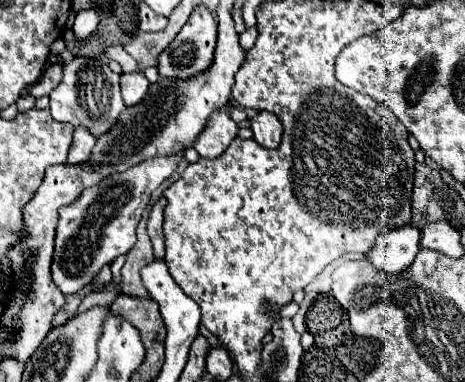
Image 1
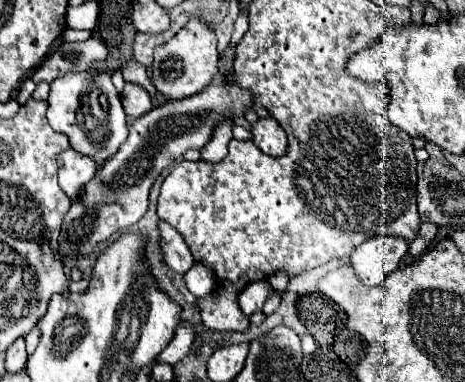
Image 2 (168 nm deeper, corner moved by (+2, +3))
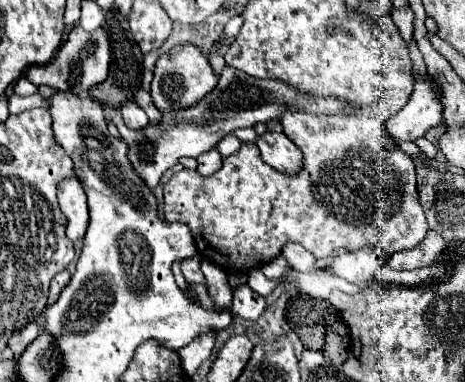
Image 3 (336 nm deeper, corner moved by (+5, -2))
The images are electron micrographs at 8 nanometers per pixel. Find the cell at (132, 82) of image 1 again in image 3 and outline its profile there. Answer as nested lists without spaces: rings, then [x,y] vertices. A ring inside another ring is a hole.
[[[134,100],[126,102],[126,106],[120,106],[120,112],[122,112],[124,124],[126,124],[128,128],[138,130],[138,128],[142,128],[142,126],[148,124],[148,116],[146,116],[146,112],[144,112]]]

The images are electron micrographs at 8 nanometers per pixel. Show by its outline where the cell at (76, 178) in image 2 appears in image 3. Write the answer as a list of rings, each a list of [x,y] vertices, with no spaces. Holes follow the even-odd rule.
[[[78,176],[64,178],[64,182],[58,184],[58,204],[68,218],[66,226],[68,238],[70,240],[82,238],[88,228],[88,202],[86,192],[82,190],[82,182],[78,182]]]

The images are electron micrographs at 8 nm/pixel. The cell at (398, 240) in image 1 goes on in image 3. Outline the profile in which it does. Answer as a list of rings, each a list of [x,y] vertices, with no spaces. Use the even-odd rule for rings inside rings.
[[[362,246],[354,252],[346,252],[338,256],[332,264],[332,270],[336,276],[352,282],[362,284],[368,280],[374,280],[376,272],[386,266],[388,254],[380,246]]]

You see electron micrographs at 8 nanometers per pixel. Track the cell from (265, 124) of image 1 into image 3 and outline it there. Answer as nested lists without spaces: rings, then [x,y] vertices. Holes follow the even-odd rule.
[[[264,132],[258,136],[256,146],[260,148],[262,160],[278,172],[294,174],[302,166],[302,154],[292,140],[282,132]]]

